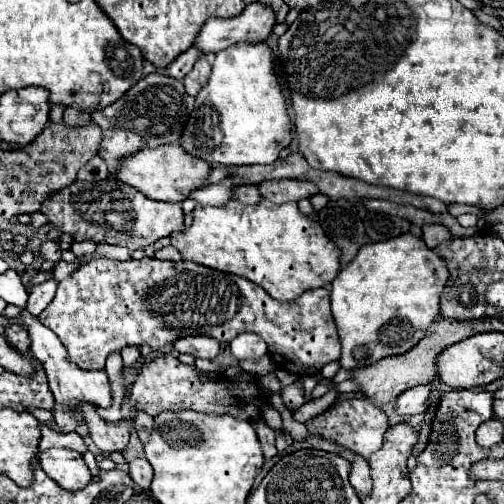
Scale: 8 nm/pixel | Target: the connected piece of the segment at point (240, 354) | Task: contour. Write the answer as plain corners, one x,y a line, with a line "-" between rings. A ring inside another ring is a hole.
241,333
229,345
231,345
231,353
237,361
245,361
245,359
257,361
263,357
263,353
267,353
265,341
255,333

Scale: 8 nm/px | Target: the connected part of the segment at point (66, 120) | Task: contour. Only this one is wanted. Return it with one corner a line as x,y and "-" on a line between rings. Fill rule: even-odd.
67,107
63,114
63,123
70,127
81,125
83,121
89,121
87,113
81,113
72,107

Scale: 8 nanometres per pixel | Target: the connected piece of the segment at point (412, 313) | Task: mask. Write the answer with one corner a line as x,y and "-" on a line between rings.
411,233
399,235
391,241
363,245
357,257
347,267
343,267
331,283
331,313
341,341
341,367
367,367
381,361
383,357
407,353
413,345
417,345
427,327
439,315
439,295
443,291
443,285
447,283
447,277
449,271
443,259
429,251
423,239
417,239

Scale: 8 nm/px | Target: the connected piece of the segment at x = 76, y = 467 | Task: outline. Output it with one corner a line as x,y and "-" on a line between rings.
45,449
39,451
43,471
63,489
77,491
91,481
91,471
85,465
81,453
73,449

